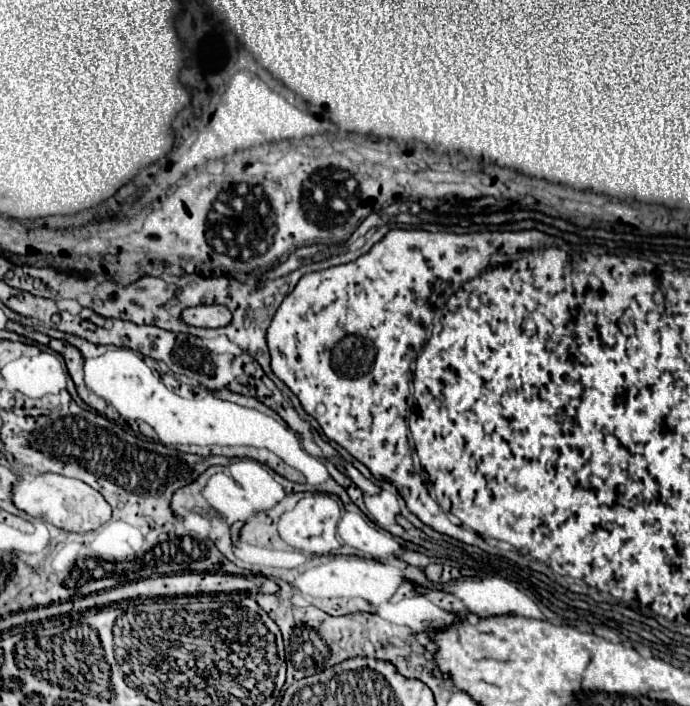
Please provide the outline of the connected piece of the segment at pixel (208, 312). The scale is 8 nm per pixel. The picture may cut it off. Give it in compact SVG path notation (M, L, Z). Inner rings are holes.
M195 306L183 310L181 318L191 326L223 328L231 324L231 310L227 306Z

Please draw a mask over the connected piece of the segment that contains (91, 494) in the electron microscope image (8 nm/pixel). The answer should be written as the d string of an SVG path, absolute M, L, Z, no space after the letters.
M59 474L23 476L13 488L13 502L19 510L25 510L29 516L41 518L57 528L77 534L97 530L101 524L105 524L111 518L111 506L95 488L87 486L77 478L67 478Z

